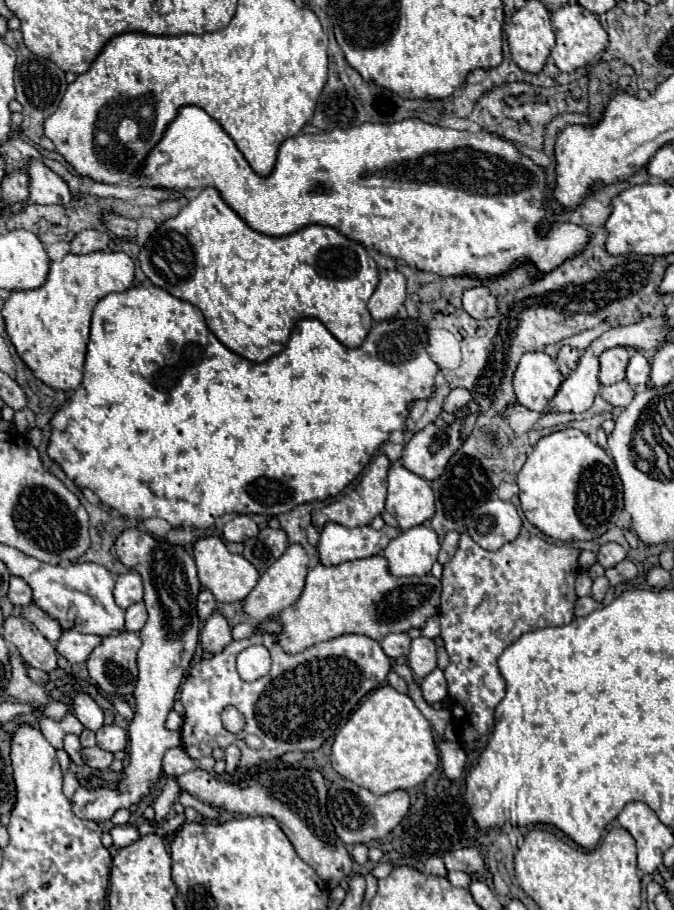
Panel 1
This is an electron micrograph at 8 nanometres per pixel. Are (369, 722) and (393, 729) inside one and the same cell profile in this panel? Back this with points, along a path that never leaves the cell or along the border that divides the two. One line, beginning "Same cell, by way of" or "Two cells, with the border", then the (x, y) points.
Same cell, by way of (381, 730)

